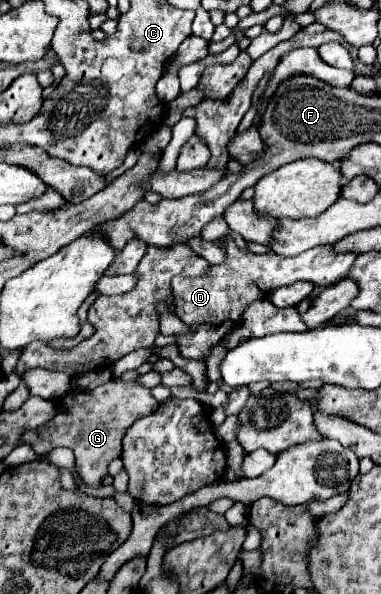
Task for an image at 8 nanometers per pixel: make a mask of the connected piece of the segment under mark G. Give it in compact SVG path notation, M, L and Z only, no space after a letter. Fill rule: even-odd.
M111 381L87 393L69 393L67 397L57 401L57 417L47 421L45 425L25 431L21 443L29 443L37 455L47 455L55 447L69 447L75 451L77 471L89 487L99 487L101 479L107 475L107 465L111 459L119 457L121 453L121 439L129 425L153 413L157 409L157 401L153 399L151 391L141 387L139 383L123 383Z

